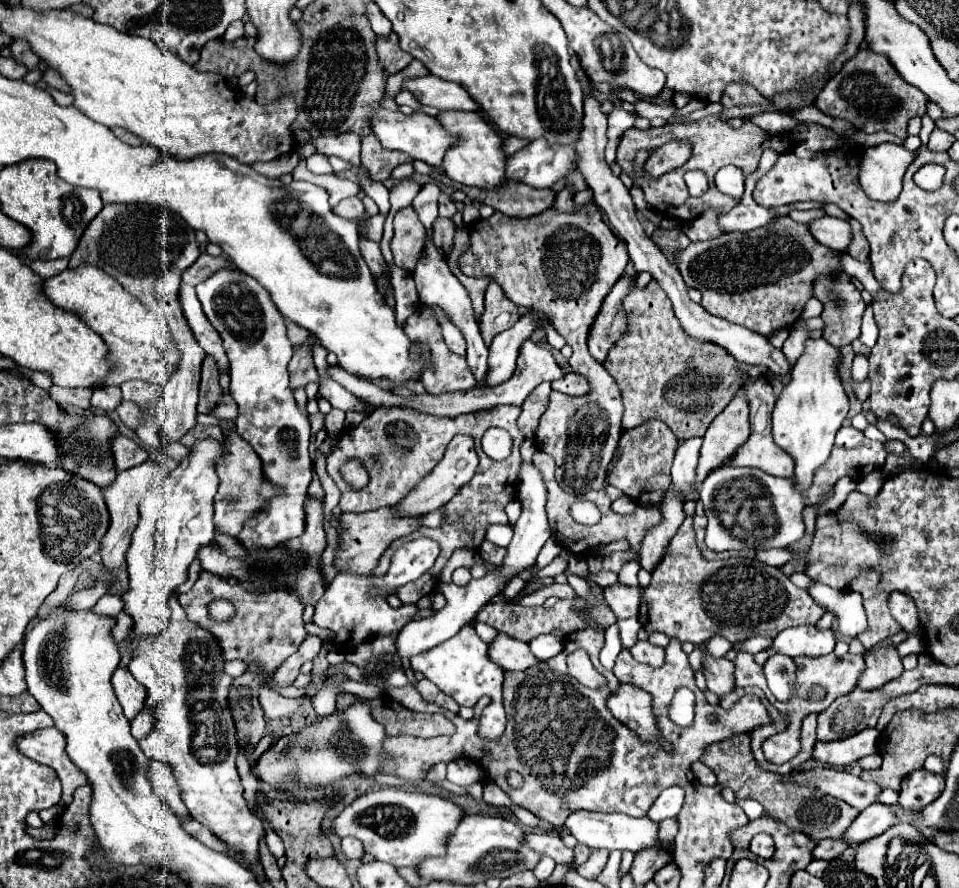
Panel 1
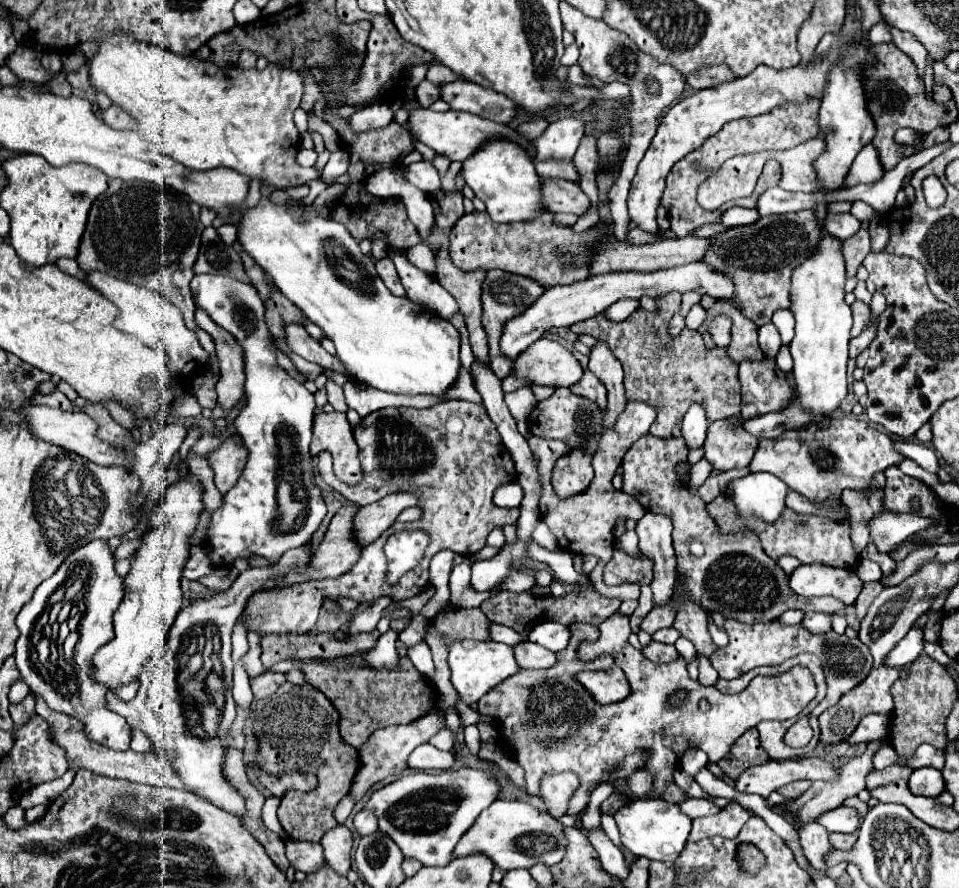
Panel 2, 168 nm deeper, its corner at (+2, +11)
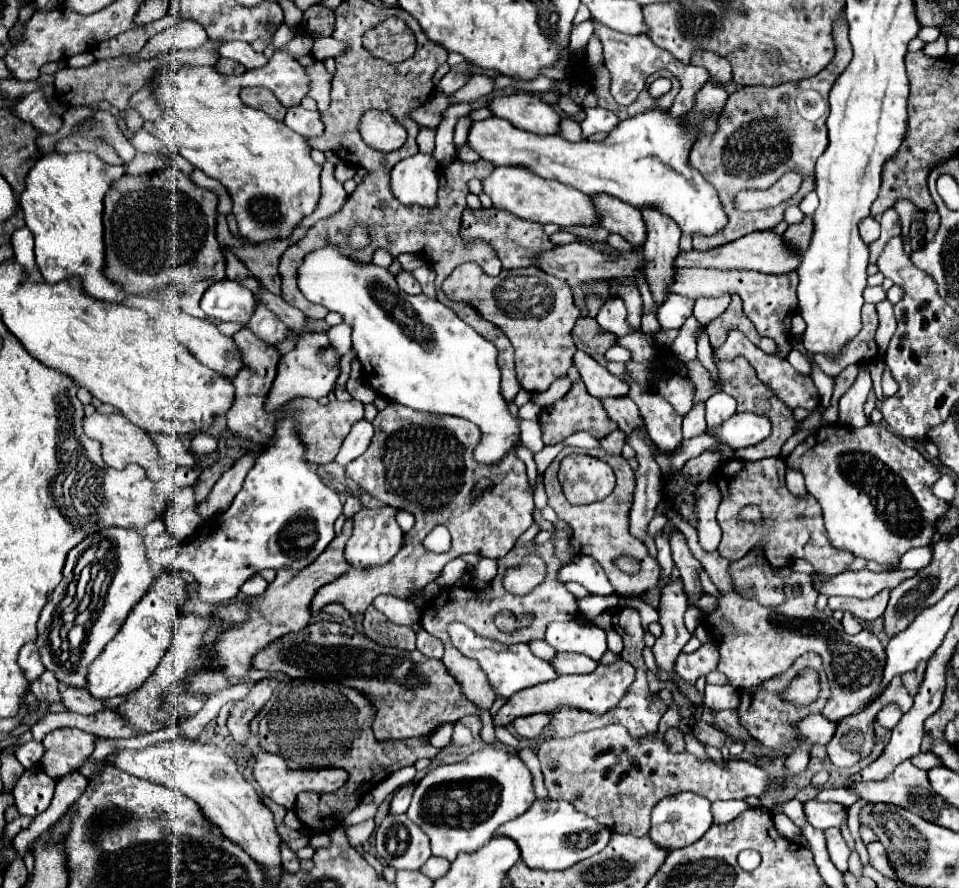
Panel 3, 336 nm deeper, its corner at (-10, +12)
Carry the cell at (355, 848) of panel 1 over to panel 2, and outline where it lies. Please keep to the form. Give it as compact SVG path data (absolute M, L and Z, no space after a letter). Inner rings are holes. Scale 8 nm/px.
M361 810L359 814L353 816L353 824L355 824L355 830L361 834L361 836L369 836L371 832L377 830L377 818L373 812L369 810Z

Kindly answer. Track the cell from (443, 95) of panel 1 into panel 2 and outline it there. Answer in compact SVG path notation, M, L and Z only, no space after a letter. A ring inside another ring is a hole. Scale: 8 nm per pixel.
M453 80L439 84L439 94L441 100L445 100L453 110L471 112L501 124L507 124L515 116L515 108L517 108L503 94L467 80Z

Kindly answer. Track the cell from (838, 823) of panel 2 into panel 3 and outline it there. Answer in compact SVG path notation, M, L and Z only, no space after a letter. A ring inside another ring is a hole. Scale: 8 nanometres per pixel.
M811 799L803 803L805 819L815 829L829 829L841 827L847 821L847 811L839 803L825 803L819 799Z

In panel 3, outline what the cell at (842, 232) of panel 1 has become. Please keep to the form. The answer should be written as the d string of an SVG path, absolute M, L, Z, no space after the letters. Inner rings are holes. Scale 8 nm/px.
M867 217L867 219L863 219L861 223L859 223L859 233L861 233L861 239L869 245L869 243L873 243L877 237L879 237L879 223L873 219L873 217Z

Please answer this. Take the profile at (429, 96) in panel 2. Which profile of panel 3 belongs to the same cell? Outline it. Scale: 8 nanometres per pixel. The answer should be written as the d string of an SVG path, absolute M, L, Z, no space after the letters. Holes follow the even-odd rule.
M473 75L469 79L469 83L465 83L455 95L451 95L451 99L455 99L455 101L475 101L483 95L489 95L493 91L493 87L495 87L495 83L493 83L491 77Z

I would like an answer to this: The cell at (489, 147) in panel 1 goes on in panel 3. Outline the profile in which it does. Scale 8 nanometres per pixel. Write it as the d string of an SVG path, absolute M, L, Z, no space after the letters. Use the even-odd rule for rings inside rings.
M495 167L495 171L481 181L481 185L497 209L507 209L521 219L541 225L555 223L561 227L599 227L599 211L589 195L583 195L581 191L575 191L559 181L537 177L523 167Z

